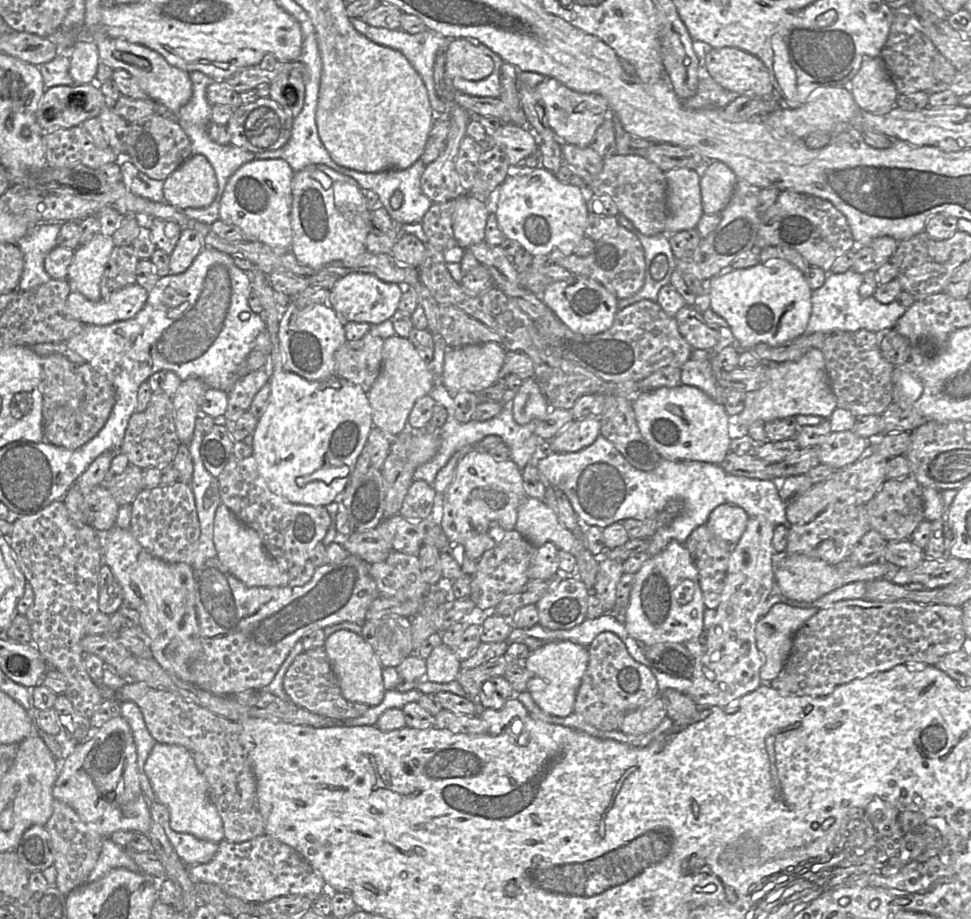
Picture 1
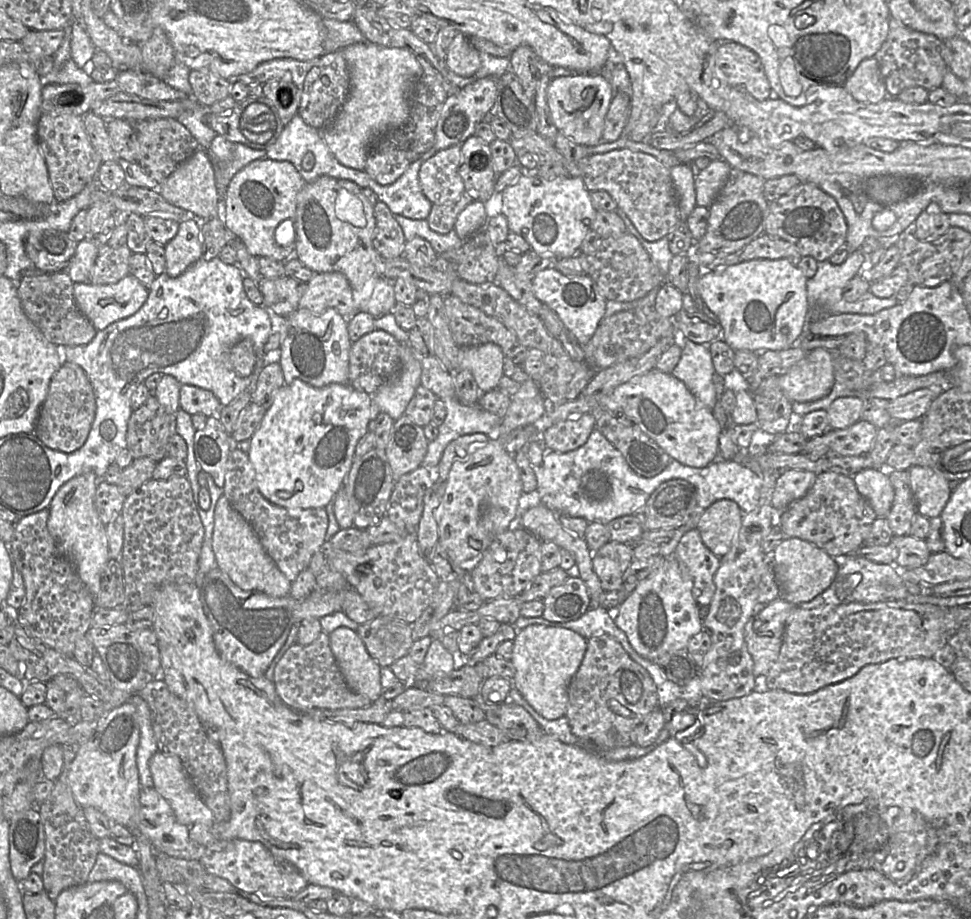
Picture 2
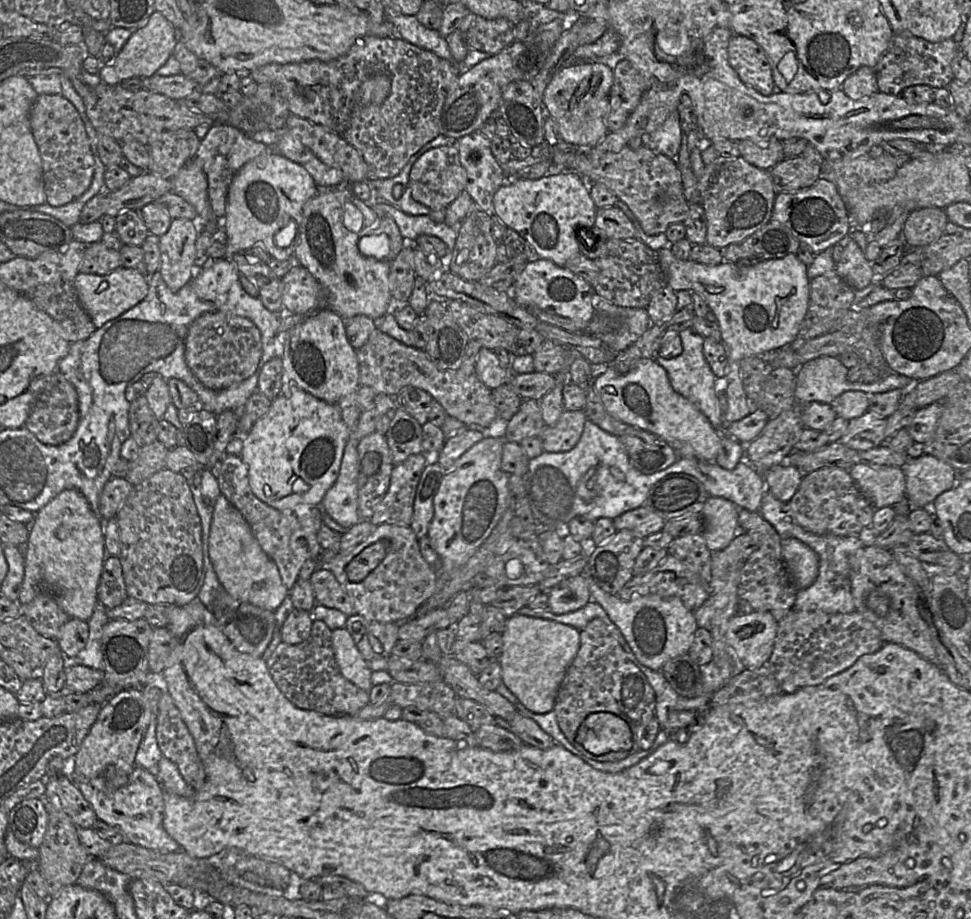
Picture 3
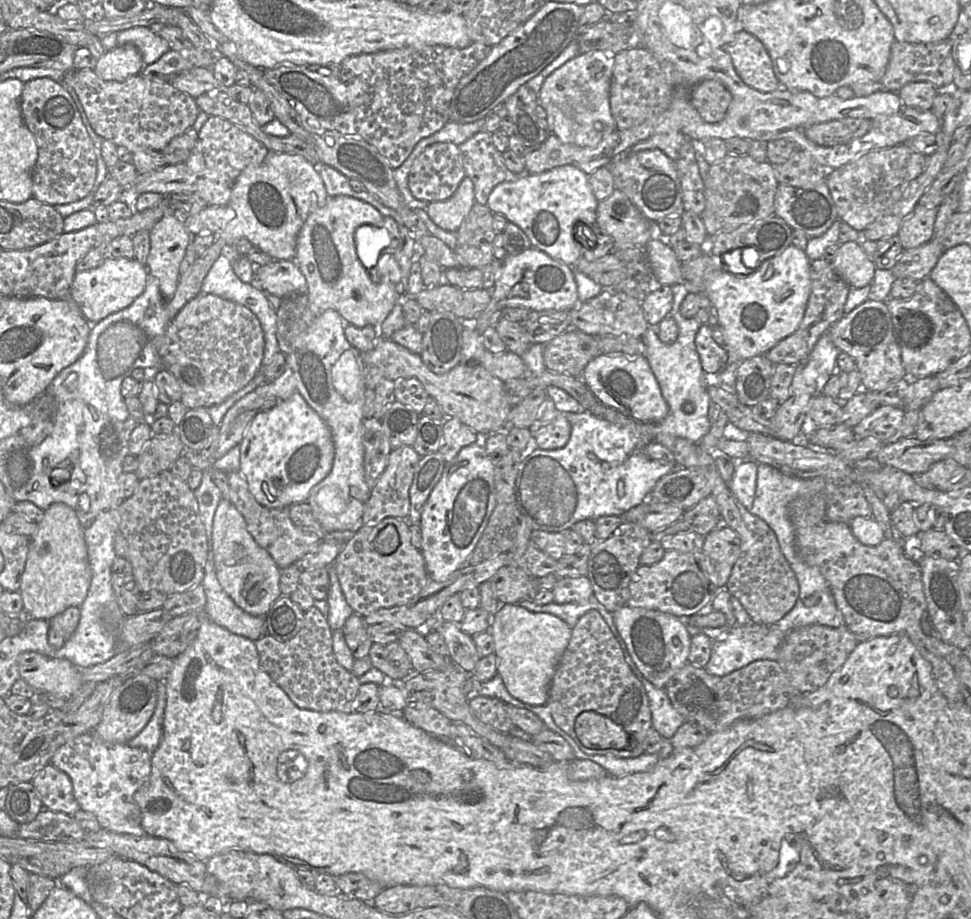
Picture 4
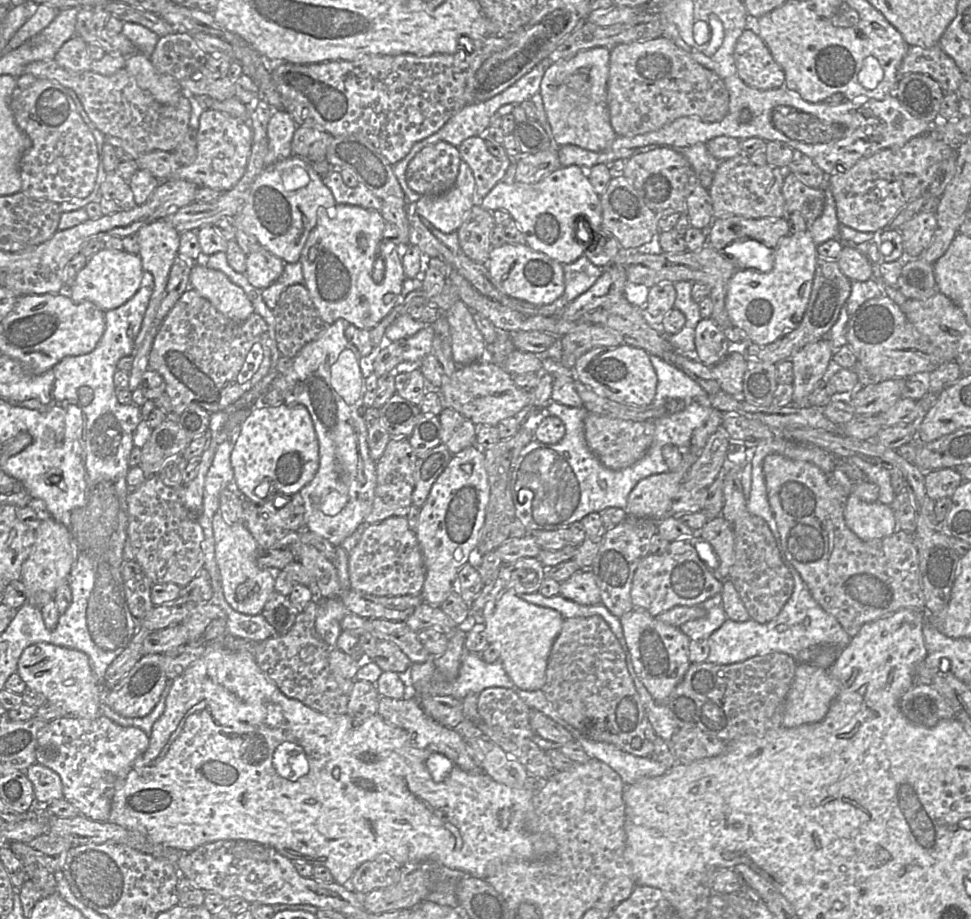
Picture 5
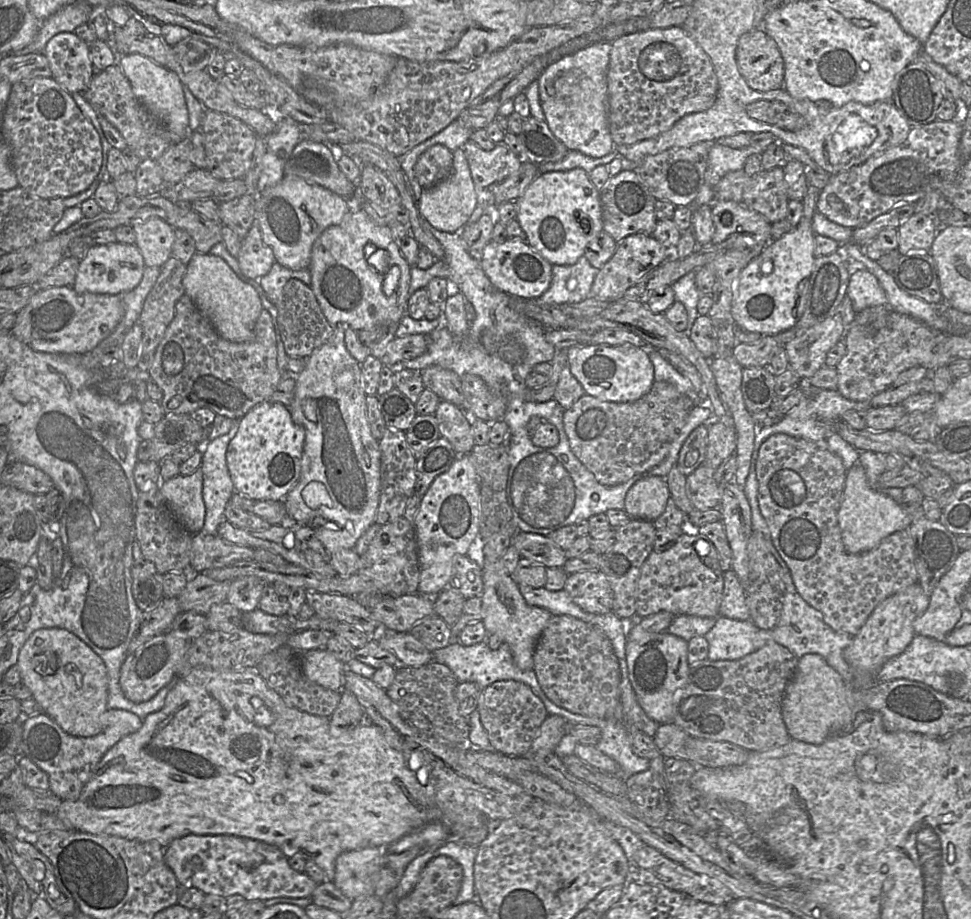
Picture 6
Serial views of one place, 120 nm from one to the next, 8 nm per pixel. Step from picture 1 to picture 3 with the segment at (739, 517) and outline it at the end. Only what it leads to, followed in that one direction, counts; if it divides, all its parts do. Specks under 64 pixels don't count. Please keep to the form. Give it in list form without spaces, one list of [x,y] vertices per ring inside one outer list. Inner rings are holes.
[[[708,497],[701,516],[702,534],[711,552],[725,549],[739,533],[739,508],[730,500]]]

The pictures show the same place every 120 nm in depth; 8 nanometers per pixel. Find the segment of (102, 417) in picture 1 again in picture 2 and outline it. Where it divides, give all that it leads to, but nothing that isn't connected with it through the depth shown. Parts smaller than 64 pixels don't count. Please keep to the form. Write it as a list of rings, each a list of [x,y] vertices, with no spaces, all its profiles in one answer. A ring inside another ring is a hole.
[[[64,362],[53,375],[42,404],[34,433],[49,448],[72,453],[83,446],[96,415],[96,397],[85,371],[77,364]]]

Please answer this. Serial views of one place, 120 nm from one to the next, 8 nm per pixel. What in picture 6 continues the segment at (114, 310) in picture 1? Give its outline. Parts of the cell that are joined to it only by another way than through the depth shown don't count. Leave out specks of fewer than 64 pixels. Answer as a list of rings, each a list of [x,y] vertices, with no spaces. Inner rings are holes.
[[[115,242],[94,245],[80,261],[73,289],[77,294],[86,292],[108,295],[121,295],[133,290],[141,281],[145,263],[137,246]]]

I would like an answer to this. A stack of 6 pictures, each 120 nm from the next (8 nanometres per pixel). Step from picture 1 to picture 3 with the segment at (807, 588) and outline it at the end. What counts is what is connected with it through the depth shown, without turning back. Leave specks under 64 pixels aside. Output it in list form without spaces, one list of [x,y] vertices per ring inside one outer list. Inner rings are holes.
[[[795,538],[781,539],[782,558],[797,590],[810,587],[819,573],[819,557],[809,546]]]

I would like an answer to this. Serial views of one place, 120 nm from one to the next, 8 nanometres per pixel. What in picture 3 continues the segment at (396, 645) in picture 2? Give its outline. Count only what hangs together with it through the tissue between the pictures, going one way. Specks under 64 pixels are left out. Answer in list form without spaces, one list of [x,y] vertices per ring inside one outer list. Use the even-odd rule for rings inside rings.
[[[354,614],[348,616],[345,628],[366,661],[373,659],[388,659],[394,645],[399,640],[398,629],[400,623],[382,623],[371,621]]]

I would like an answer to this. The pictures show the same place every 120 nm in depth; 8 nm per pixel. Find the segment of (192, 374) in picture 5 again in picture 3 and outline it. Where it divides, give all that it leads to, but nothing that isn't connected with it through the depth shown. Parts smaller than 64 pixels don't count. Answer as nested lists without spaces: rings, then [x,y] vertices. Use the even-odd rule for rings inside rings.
[[[220,311],[204,313],[188,328],[184,355],[187,366],[205,387],[227,389],[255,373],[262,356],[261,333],[247,318]]]

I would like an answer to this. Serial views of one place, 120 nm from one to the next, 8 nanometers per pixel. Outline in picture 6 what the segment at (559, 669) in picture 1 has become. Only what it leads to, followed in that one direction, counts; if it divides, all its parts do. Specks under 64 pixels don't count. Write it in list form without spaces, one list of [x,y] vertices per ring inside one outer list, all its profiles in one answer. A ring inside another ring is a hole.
[[[501,559],[486,561],[481,567],[483,579],[482,623],[488,635],[498,635],[512,652],[515,664],[521,670],[532,670],[536,644],[552,614],[546,609],[530,606],[522,597],[518,585],[503,568]]]

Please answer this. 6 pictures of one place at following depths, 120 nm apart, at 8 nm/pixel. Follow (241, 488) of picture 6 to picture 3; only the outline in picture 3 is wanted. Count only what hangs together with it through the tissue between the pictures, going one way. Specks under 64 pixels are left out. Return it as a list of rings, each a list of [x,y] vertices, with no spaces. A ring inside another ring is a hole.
[[[293,380],[290,381],[290,389],[292,395],[277,396],[268,412],[255,422],[246,436],[243,436],[241,452],[241,458],[248,468],[249,484],[253,493],[259,500],[277,509],[291,508],[298,504],[320,505],[326,492],[337,480],[349,437],[339,406],[298,389]]]

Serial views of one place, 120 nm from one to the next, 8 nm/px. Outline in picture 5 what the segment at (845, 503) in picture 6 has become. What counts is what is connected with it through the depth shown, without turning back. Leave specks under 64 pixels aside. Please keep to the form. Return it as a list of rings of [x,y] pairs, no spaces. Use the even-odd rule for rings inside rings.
[[[853,493],[847,496],[844,520],[848,528],[866,542],[886,538],[900,530],[891,506],[879,501],[863,502]]]

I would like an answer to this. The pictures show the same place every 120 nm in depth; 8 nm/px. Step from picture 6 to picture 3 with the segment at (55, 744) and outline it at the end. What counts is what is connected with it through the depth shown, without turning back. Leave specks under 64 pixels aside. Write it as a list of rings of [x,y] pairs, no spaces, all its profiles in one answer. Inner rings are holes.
[[[65,762],[63,774],[81,791],[84,798],[93,807],[99,820],[120,830],[123,835],[123,842],[126,841],[159,852],[177,852],[181,850],[179,844],[166,832],[163,826],[165,811],[163,788],[158,782],[157,777],[153,776],[148,770],[140,766],[135,766],[125,785],[119,788],[110,788],[105,777],[86,778],[79,776],[74,772],[74,764],[71,769],[67,767],[67,764],[68,762]]]

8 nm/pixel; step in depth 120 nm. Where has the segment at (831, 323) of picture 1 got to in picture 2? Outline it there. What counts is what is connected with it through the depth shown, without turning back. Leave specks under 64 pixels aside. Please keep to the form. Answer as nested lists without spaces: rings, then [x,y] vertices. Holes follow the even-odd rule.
[[[858,250],[850,253],[840,265],[834,265],[829,260],[818,262],[817,272],[807,280],[807,298],[809,303],[808,321],[816,322],[831,315],[842,313],[875,314],[883,309],[895,306],[898,301],[895,296],[890,298],[878,298],[870,291],[866,292],[858,301],[848,302],[843,298],[843,291],[848,282],[859,275],[866,266],[865,256]]]

